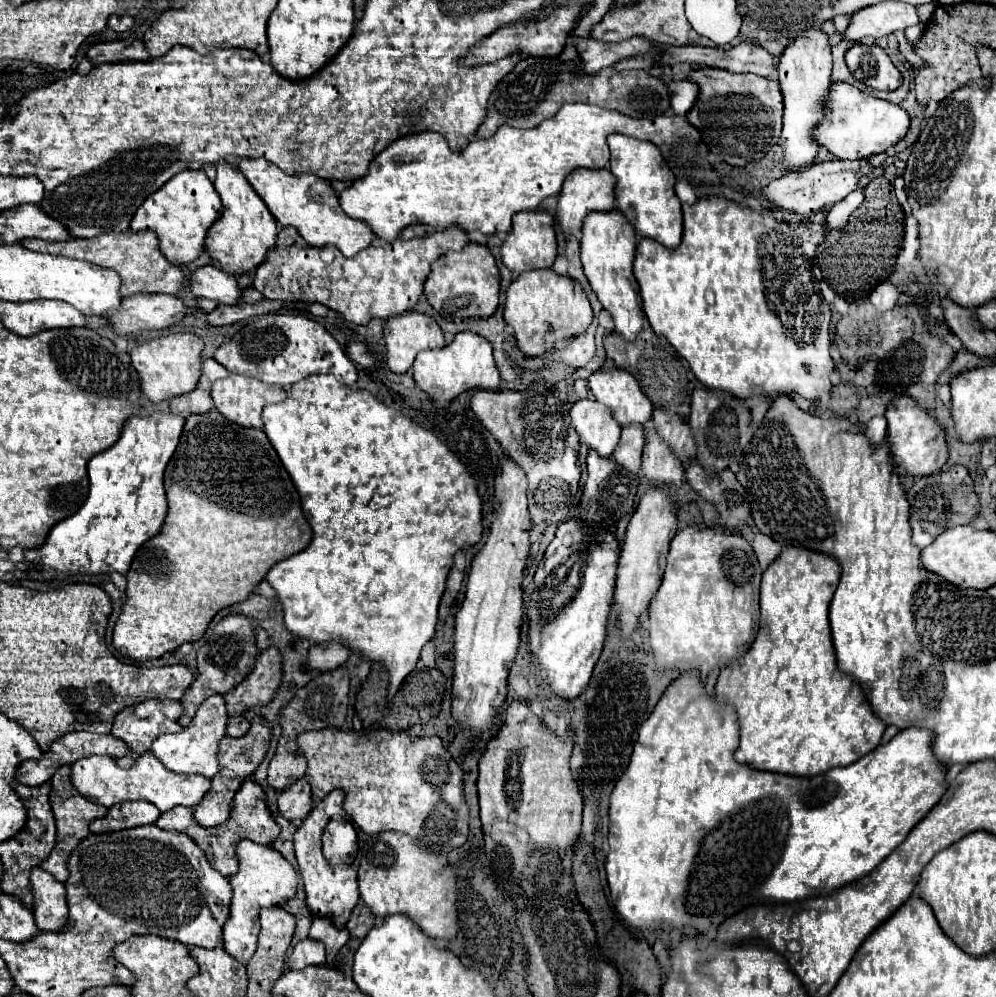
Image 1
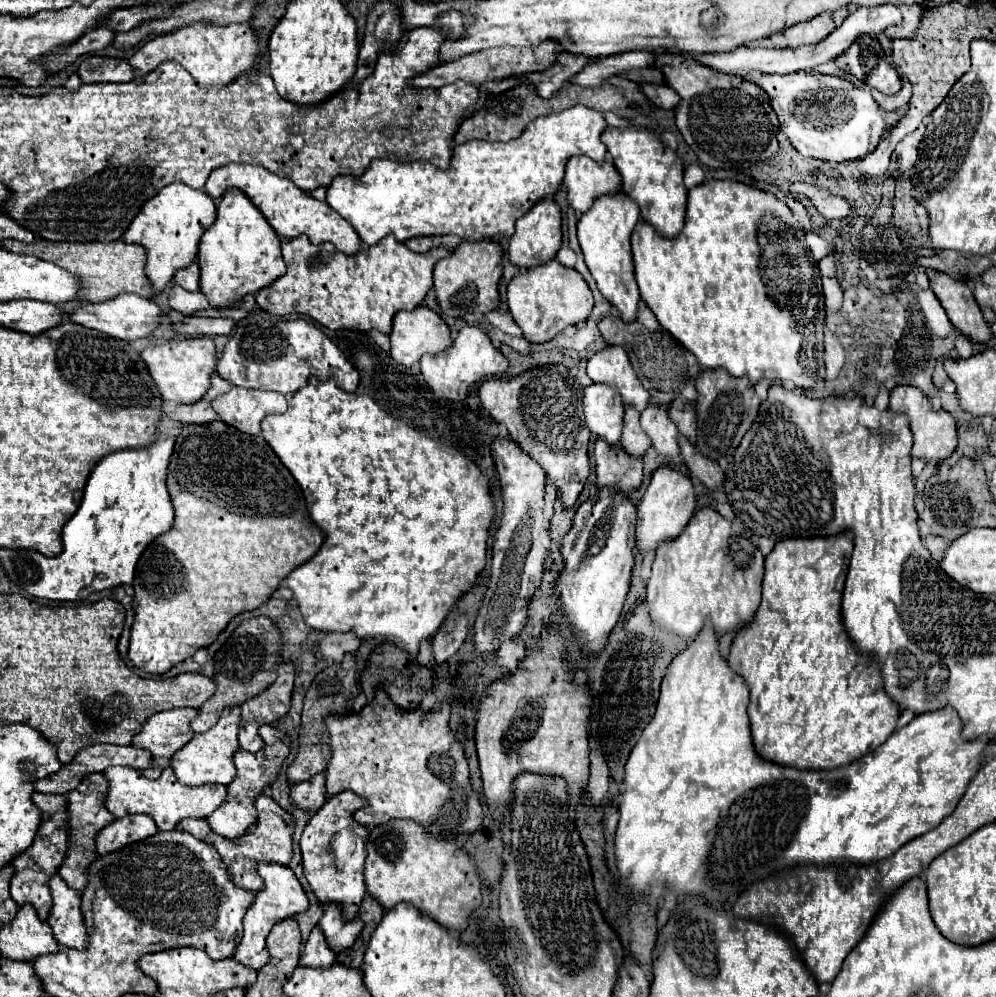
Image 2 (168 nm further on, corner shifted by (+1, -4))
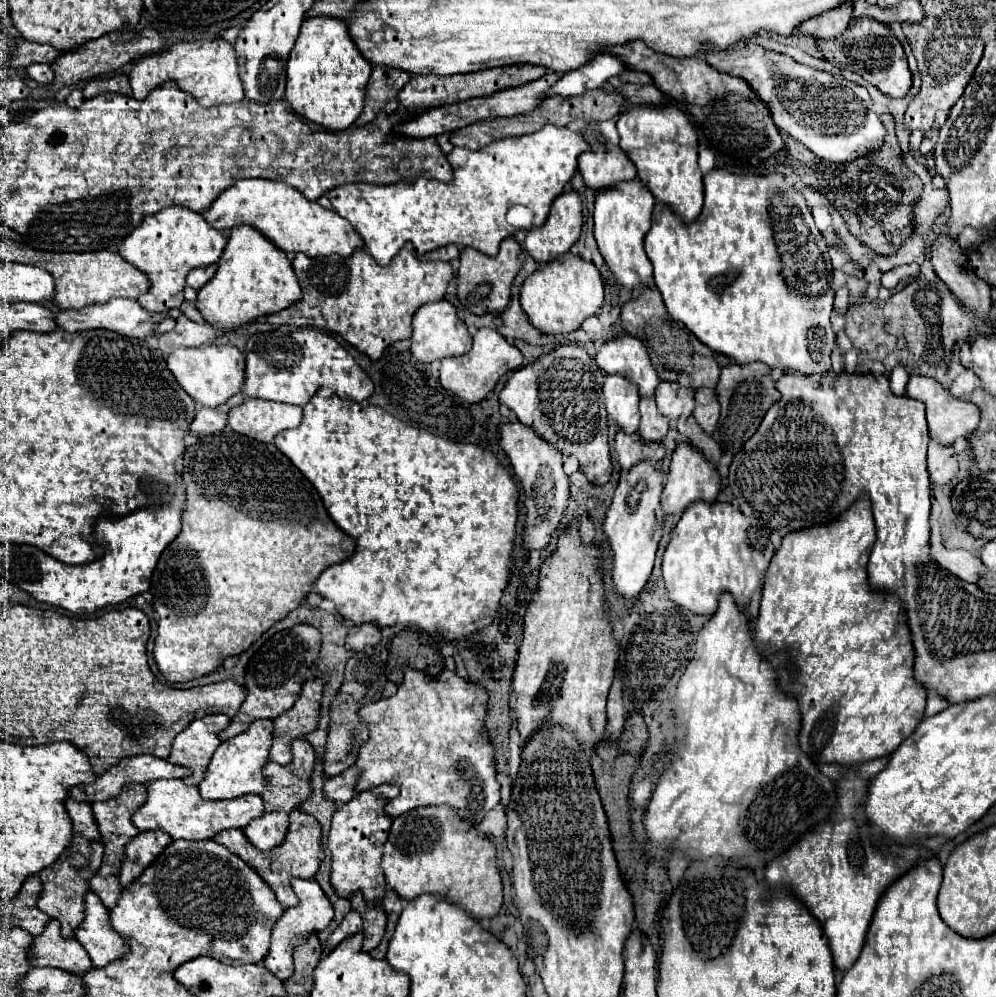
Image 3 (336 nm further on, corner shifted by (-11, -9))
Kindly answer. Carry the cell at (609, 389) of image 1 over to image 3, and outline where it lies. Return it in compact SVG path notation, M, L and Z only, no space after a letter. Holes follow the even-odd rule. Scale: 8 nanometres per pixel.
M623 335L607 341L597 357L597 365L605 375L621 375L639 387L641 397L653 397L659 385L659 377L649 361L649 353L641 341Z

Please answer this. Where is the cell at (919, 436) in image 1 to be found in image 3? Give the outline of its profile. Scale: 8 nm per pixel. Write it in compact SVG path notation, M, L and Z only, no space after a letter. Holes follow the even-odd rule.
M911 377L907 383L907 397L925 403L927 407L927 423L929 423L929 437L935 439L939 445L953 445L957 437L971 437L979 425L979 409L973 403L961 401L953 397L947 389L943 389L931 377Z

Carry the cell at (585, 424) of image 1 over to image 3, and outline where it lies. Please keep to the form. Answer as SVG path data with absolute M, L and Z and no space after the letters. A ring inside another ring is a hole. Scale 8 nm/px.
M605 377L603 385L609 421L625 433L637 433L639 427L639 393L631 381L623 377Z

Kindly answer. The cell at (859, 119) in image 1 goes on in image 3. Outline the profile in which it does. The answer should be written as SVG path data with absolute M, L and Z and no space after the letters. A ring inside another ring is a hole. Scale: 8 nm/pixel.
M751 41L737 43L727 51L709 51L705 59L719 71L743 77L769 105L775 125L829 163L849 163L883 147L887 129L873 111L867 89L845 77L795 63L791 57L767 51Z

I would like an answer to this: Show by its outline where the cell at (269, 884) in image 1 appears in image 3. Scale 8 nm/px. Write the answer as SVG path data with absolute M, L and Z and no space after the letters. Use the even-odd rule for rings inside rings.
M291 879L291 887L299 899L299 905L289 907L283 911L283 915L273 923L271 929L271 947L269 953L265 955L265 959L261 961L261 965L265 969L269 969L275 977L279 977L281 981L289 979L293 975L293 957L291 951L297 947L297 943L301 943L309 933L317 933L321 929L325 929L331 919L333 919L333 907L327 901L325 893L321 891L321 887L317 885L315 879Z

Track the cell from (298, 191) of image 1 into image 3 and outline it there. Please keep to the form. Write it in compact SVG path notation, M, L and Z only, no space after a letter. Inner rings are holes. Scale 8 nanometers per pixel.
M239 179L211 203L205 215L209 217L209 223L217 225L221 231L239 223L253 225L287 253L303 251L309 257L337 253L349 257L349 253L355 249L363 249L363 239L347 219L343 219L337 211L321 207L317 201L305 199L301 191L287 185L285 181Z

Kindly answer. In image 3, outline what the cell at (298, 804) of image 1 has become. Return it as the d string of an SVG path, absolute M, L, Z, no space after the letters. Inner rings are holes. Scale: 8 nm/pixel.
M347 769L345 773L337 775L337 777L331 777L325 781L323 785L323 797L341 805L341 803L347 803L355 791L353 791L353 785L357 781L357 769Z

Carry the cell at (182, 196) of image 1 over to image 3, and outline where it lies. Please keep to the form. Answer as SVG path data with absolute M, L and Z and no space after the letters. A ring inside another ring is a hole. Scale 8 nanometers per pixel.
M171 205L145 217L145 221L141 221L141 225L133 229L129 237L125 237L119 253L123 253L123 257L131 261L131 265L149 275L151 289L139 297L141 305L151 311L169 311L173 307L181 307L183 303L187 273L191 269L217 263L225 245L225 233L215 229L203 213L191 211L183 205Z

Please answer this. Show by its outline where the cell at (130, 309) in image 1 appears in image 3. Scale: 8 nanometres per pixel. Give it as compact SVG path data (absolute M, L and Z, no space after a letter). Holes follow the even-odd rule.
M113 299L105 305L89 305L85 309L65 309L57 315L57 325L69 333L89 331L89 329L109 329L131 339L145 339L153 335L153 331L157 329L157 323L153 321L151 313L135 299Z

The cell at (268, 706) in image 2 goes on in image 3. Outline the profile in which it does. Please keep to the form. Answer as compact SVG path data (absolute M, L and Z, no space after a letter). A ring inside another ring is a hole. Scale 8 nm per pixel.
M307 681L299 693L295 705L273 719L273 743L269 761L285 765L291 761L291 741L313 731L319 723L319 703L323 693L323 681Z

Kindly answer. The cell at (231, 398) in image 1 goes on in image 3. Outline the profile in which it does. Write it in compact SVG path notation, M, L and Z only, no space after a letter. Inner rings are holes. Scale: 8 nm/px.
M247 397L229 411L229 427L241 435L269 443L277 433L297 427L301 417L303 411L297 405Z

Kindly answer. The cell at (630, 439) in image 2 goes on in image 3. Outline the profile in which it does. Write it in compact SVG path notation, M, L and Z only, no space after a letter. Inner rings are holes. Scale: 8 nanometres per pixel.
M641 399L639 405L641 411L641 425L639 425L639 437L645 443L661 443L663 437L669 431L669 421L657 413L653 399Z

